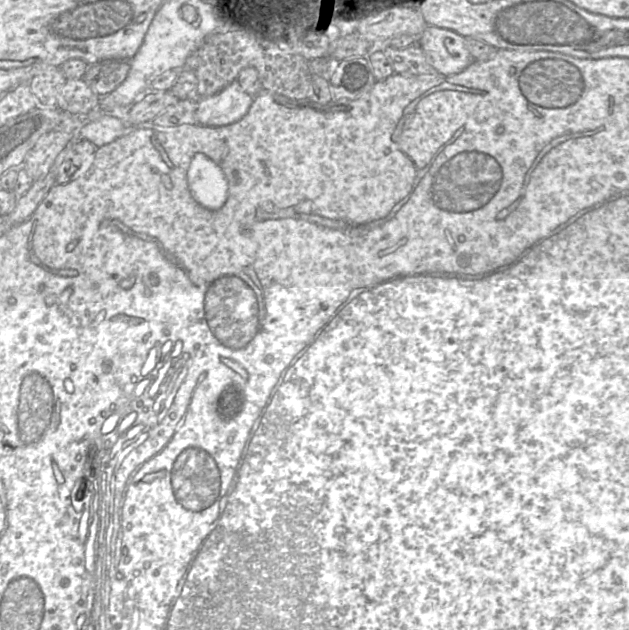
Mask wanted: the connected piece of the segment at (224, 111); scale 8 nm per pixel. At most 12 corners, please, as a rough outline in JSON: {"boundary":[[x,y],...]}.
{"boundary":[[234,81],[197,99],[196,123],[239,121],[254,97]]}

